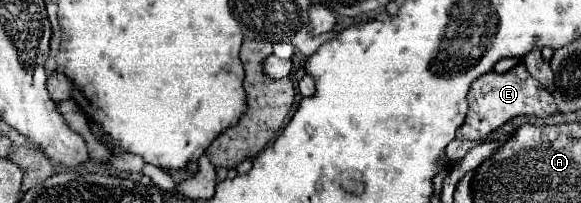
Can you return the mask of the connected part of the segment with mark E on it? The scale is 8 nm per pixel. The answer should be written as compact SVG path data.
M517 65L507 73L487 73L471 85L471 91L467 95L469 101L469 113L465 117L465 123L461 127L461 135L465 139L487 139L495 129L505 125L515 115L553 115L557 111L553 95L543 89L537 79L529 75L525 65Z

